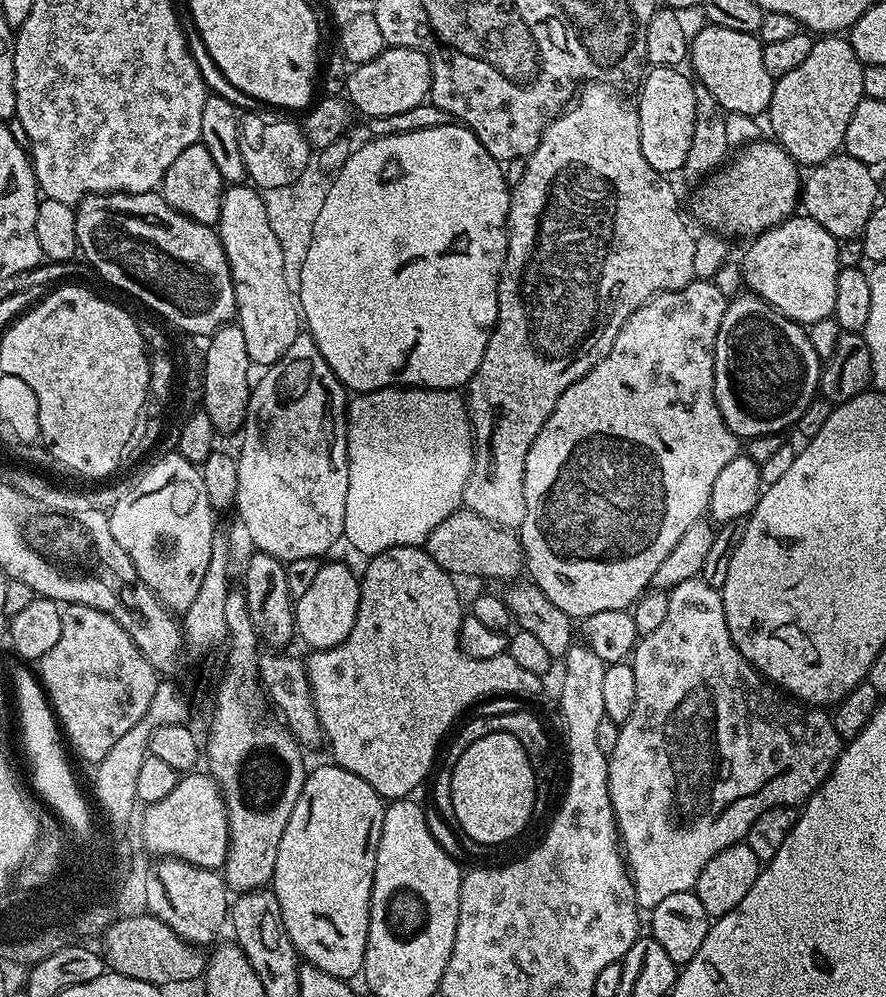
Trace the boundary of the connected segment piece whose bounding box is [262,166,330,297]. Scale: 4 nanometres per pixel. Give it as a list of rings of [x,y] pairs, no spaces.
[[[310,166],[290,186],[267,188],[263,191],[266,216],[277,235],[278,244],[282,247],[283,273],[290,294],[299,297],[302,290],[302,267],[306,253],[313,241],[314,223],[318,220],[319,211],[326,200],[329,179],[324,170]]]

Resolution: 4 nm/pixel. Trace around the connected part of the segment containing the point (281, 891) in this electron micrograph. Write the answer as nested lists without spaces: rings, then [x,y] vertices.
[[[327,762],[321,768],[307,773],[302,786],[302,794],[298,794],[298,802],[294,802],[294,810],[290,810],[290,822],[286,822],[286,830],[282,830],[282,842],[278,842],[278,859],[274,861],[274,874],[270,891],[278,898],[278,906],[282,910],[282,922],[286,922],[286,934],[290,934],[290,942],[294,942],[296,951],[307,963],[318,966],[318,970],[326,970],[326,974],[334,974],[340,980],[351,981],[352,976],[359,977],[364,970],[364,955],[366,954],[366,938],[370,926],[370,898],[374,886],[374,866],[378,854],[378,842],[382,834],[385,801],[358,774],[350,774],[350,770],[341,768],[335,762]]]

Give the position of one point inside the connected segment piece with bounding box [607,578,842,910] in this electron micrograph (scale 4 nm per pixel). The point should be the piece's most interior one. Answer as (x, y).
(710, 744)

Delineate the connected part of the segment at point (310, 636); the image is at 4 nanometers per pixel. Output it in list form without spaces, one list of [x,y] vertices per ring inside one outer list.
[[[321,563],[314,582],[295,601],[296,635],[309,644],[309,649],[319,650],[338,646],[350,634],[354,618],[358,614],[360,580],[344,564]]]

